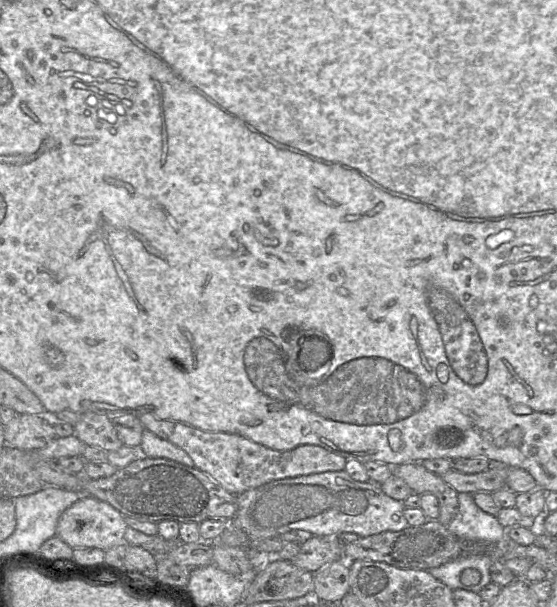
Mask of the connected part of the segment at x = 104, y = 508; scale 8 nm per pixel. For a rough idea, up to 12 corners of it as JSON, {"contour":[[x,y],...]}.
{"contour":[[82,495],[60,515],[56,536],[73,549],[124,544],[125,517]]}

